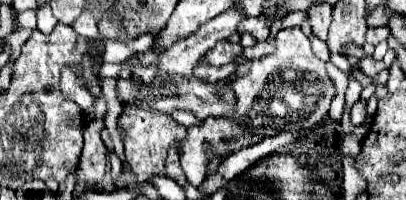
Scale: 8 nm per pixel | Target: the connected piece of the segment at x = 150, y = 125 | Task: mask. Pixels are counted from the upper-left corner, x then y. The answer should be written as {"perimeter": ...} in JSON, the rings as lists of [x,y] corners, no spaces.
{"perimeter":[[[127,105],[123,107],[123,115],[119,119],[121,127],[127,131],[125,137],[125,157],[131,165],[137,181],[142,182],[142,170],[165,171],[165,161],[169,155],[169,149],[175,147],[181,153],[183,139],[187,135],[187,129],[171,119],[171,115],[161,113],[157,109],[147,109],[139,105]]]}

